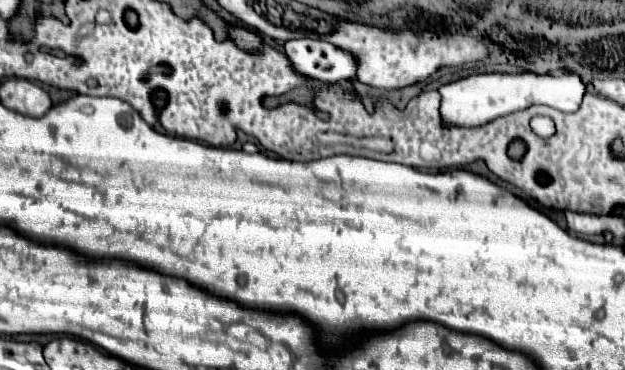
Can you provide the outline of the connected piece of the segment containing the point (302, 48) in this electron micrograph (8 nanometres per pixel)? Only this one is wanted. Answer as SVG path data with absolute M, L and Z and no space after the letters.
M291 39L285 43L285 53L293 67L323 83L337 83L355 77L355 59L319 39Z

